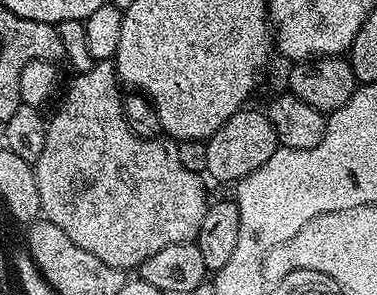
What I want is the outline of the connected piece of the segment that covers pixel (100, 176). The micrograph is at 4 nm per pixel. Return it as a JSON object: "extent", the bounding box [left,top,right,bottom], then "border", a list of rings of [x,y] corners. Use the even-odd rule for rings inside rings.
{"extent":[35,61,211,271],"border":[[[112,61],[94,62],[90,70],[77,74],[74,79],[69,86],[69,91],[65,94],[65,99],[61,102],[61,107],[54,112],[53,118],[51,114],[48,119],[45,128],[47,144],[43,144],[43,152],[35,164],[35,180],[39,184],[41,212],[44,221],[63,228],[63,232],[67,232],[67,236],[71,236],[71,240],[75,240],[75,244],[79,248],[83,248],[83,252],[91,252],[91,256],[99,256],[99,260],[103,260],[103,264],[116,270],[136,271],[143,264],[143,260],[147,260],[147,256],[155,256],[155,252],[159,252],[159,248],[167,248],[167,244],[192,242],[196,239],[199,228],[203,224],[203,216],[209,211],[211,205],[210,199],[205,199],[206,179],[200,173],[183,168],[183,164],[179,161],[179,148],[174,139],[168,136],[143,139],[131,130],[128,126],[128,116],[122,106],[123,90],[119,85],[117,67]]]}

